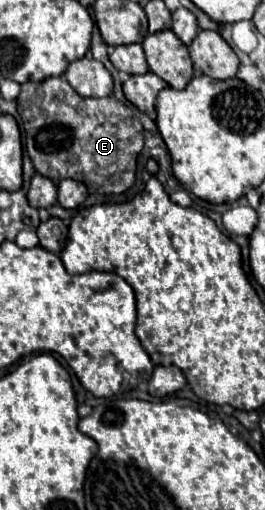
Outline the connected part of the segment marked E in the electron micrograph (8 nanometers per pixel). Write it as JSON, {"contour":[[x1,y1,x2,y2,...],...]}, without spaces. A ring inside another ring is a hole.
{"contour":[[50,77,40,83,28,81,22,85,22,93,18,97,18,113,26,129,26,149,40,175,52,179,54,183,62,179,78,179,78,181,94,179,96,185,98,179,98,191,108,195,124,193,126,189,132,187,136,173,136,159,144,147,144,129,140,119,134,115,134,111,126,103,118,101,114,95,102,99,80,97,64,77]]}

